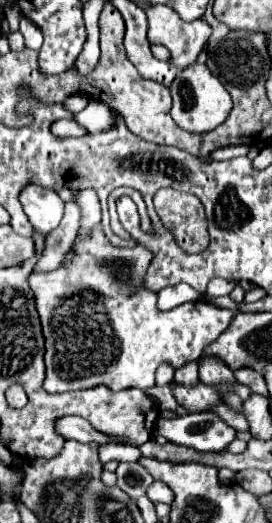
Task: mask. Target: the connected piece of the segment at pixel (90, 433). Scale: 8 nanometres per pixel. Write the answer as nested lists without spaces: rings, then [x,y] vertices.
[[[64,417],[60,419],[60,423],[56,423],[56,431],[60,431],[60,435],[64,435],[66,439],[74,439],[80,443],[98,443],[98,445],[106,445],[106,443],[116,443],[122,445],[120,439],[112,439],[110,435],[104,435],[100,431],[96,431],[86,419],[80,417]]]

